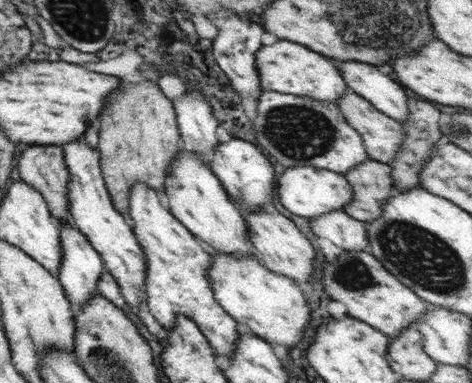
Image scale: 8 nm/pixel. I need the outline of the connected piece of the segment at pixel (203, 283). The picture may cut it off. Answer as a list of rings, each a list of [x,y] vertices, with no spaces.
[[[136,183],[130,187],[128,210],[128,222],[145,254],[146,301],[151,315],[168,331],[175,325],[177,315],[192,319],[219,357],[231,359],[242,327],[214,298],[208,280],[211,254],[201,247],[197,237],[170,210],[161,206],[157,192],[146,183]]]

